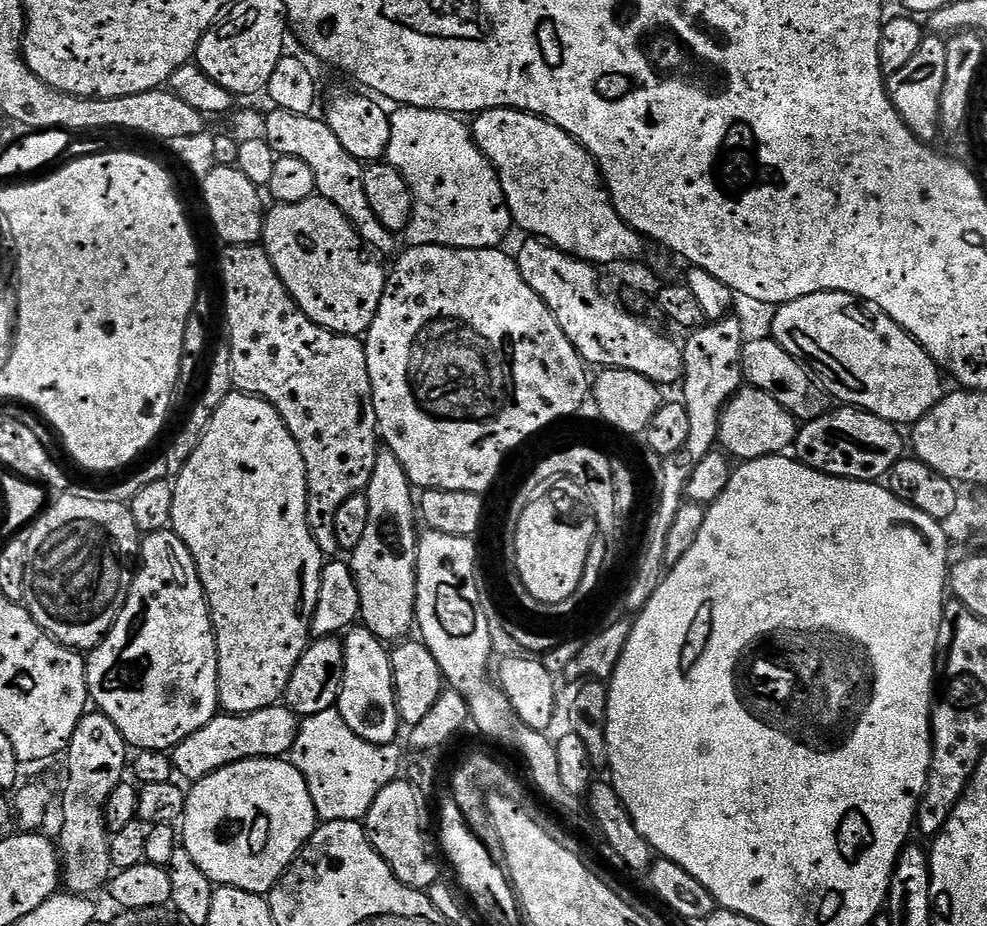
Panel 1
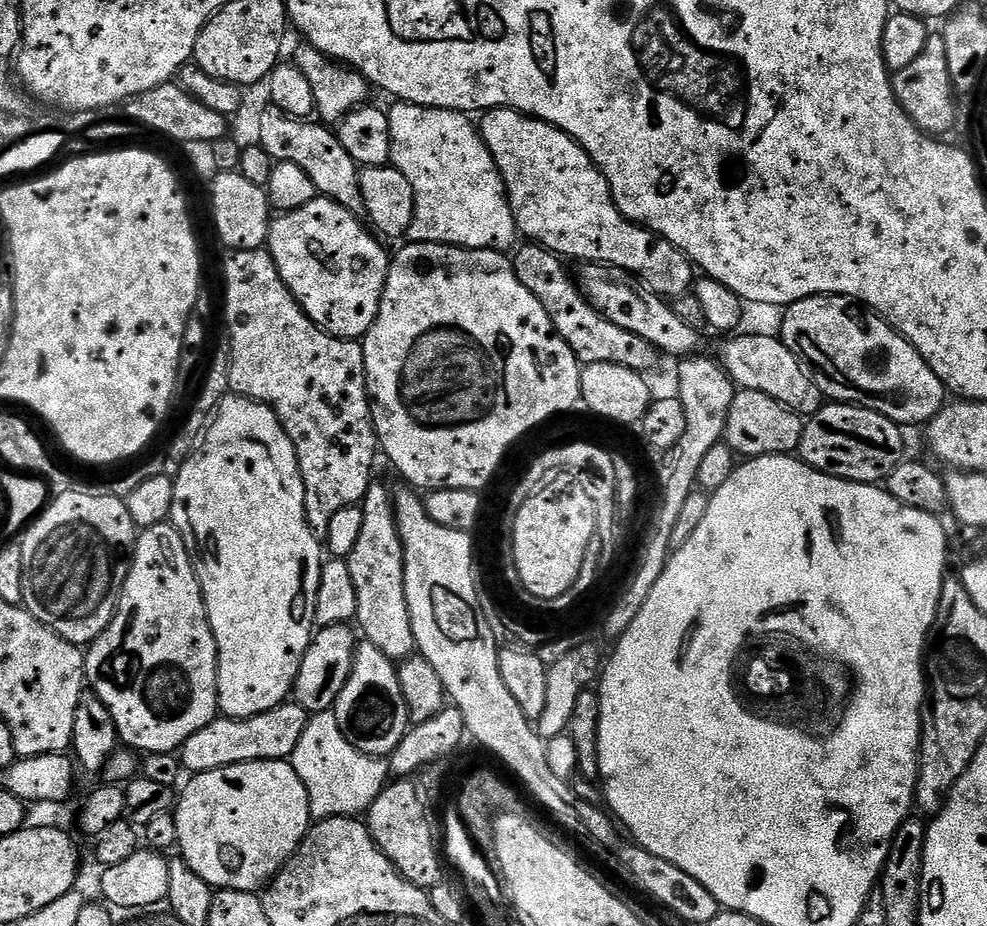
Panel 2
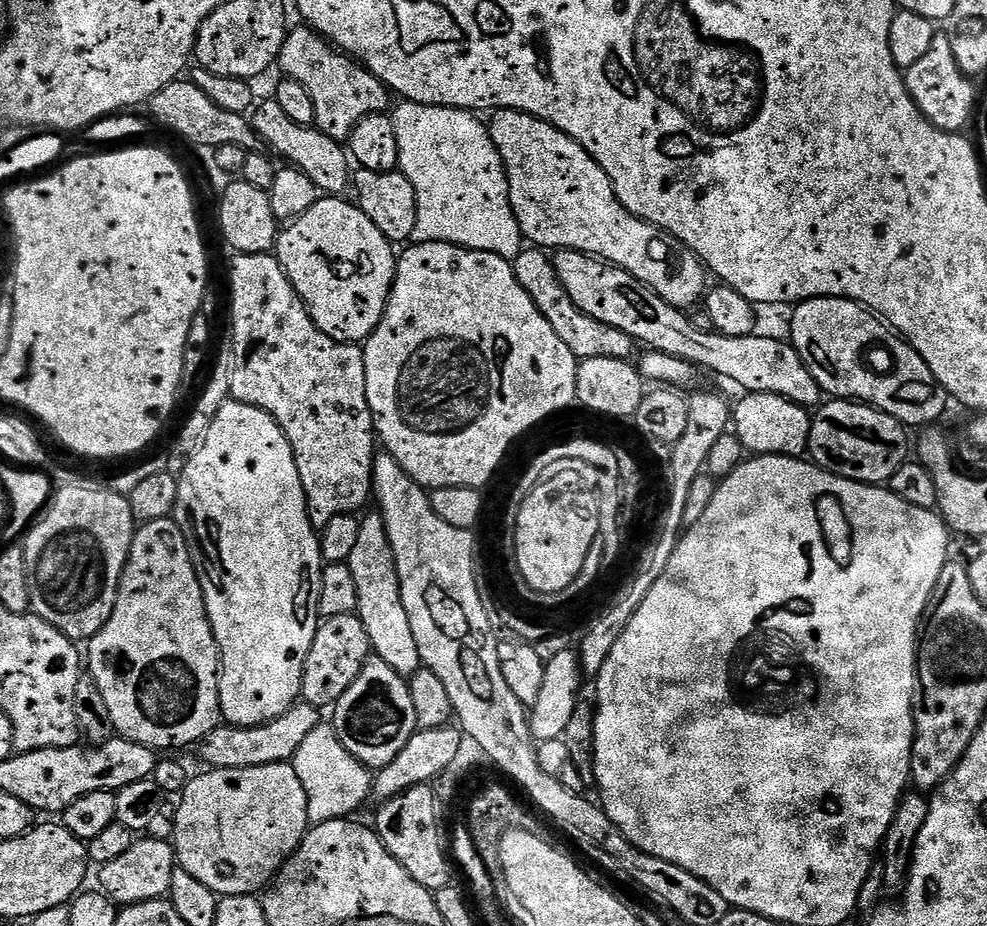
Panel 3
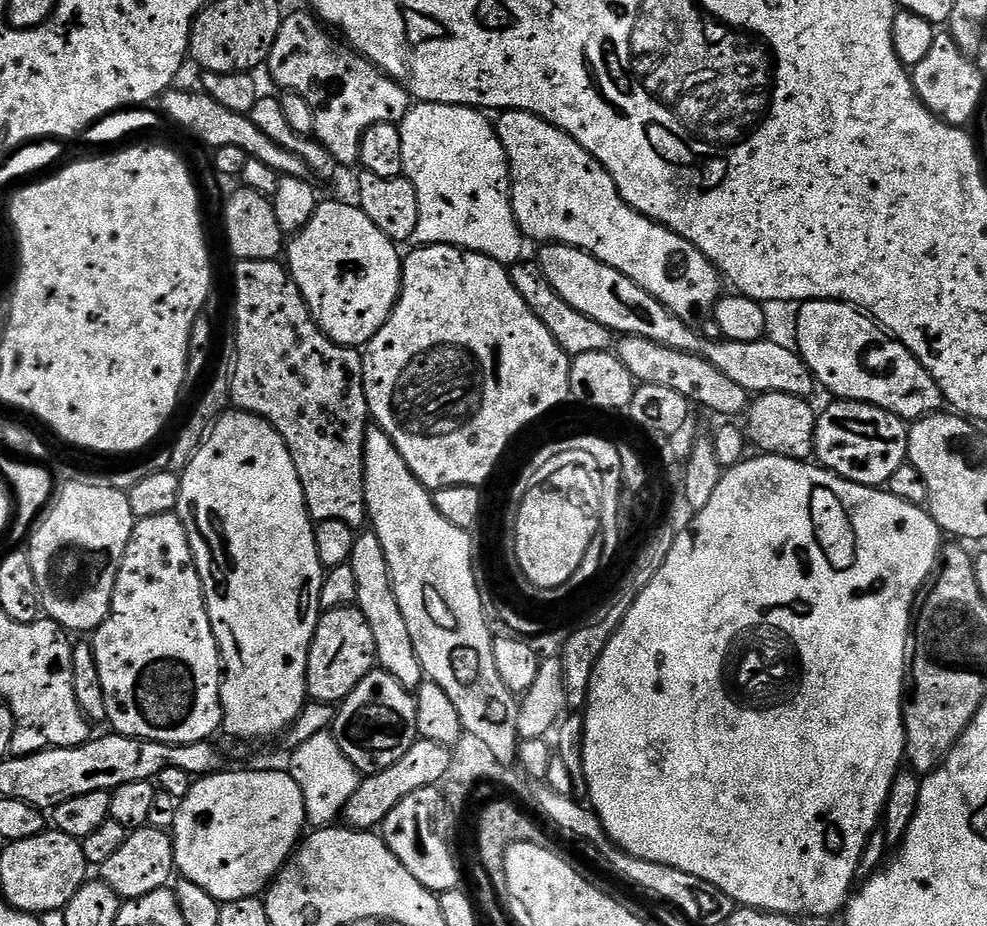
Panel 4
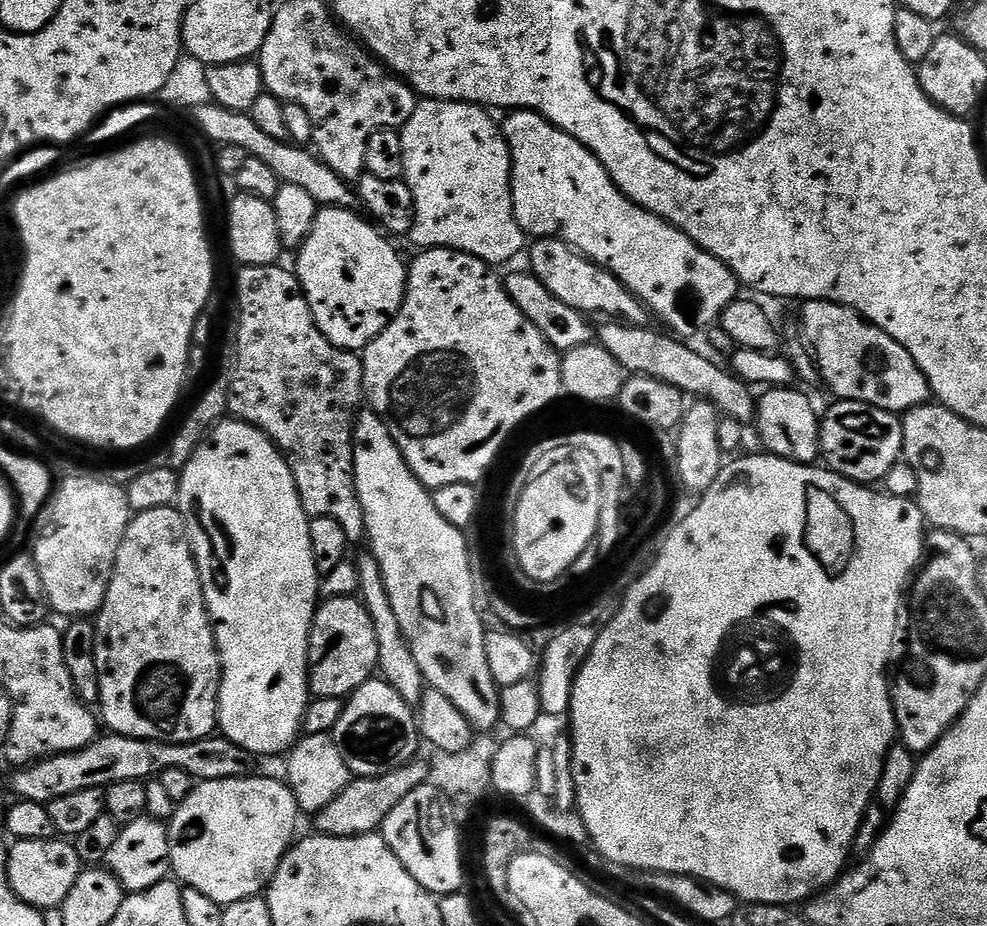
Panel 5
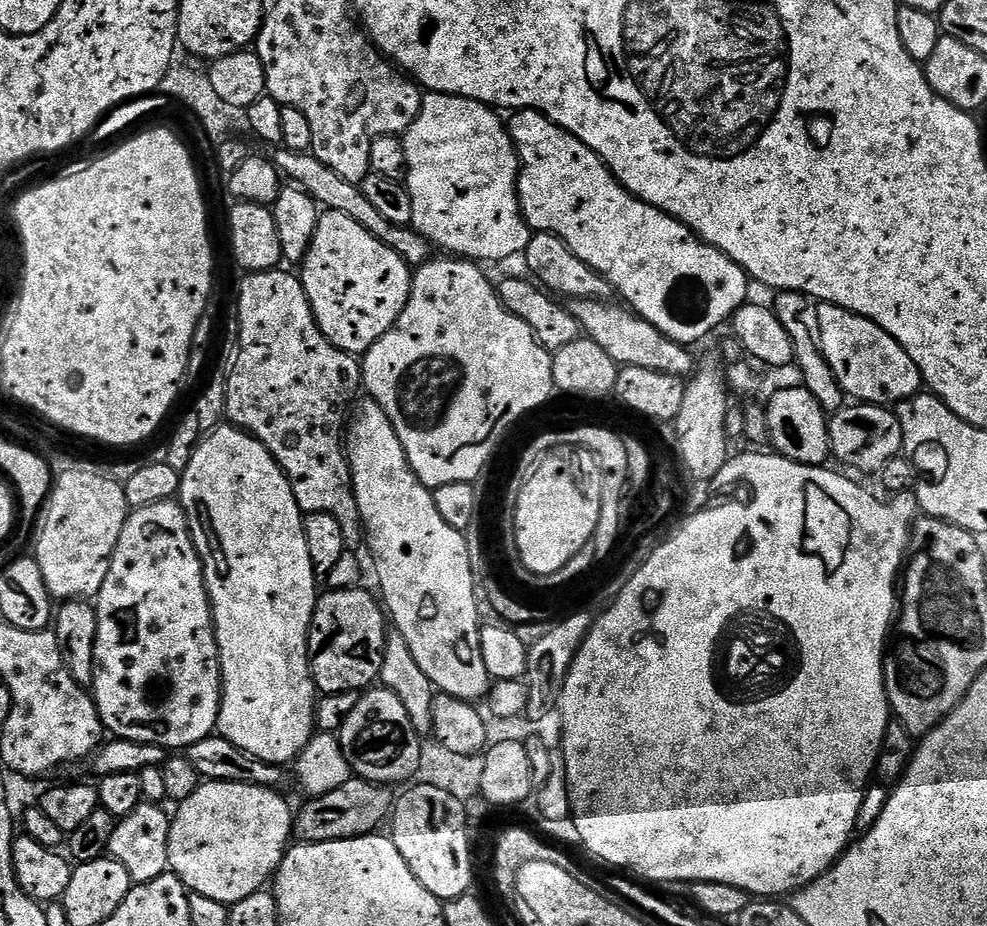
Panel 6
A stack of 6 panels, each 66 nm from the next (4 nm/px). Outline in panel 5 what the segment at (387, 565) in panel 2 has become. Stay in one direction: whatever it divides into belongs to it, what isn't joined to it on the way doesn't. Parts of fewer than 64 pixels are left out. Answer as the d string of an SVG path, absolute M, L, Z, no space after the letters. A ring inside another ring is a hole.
M364 554L361 560L355 561L360 579L359 599L363 600L366 610L374 622L378 634L378 669L379 675L410 705L419 705L424 696L426 681L418 662L414 658L412 648L402 634L402 626L398 626L398 617L394 614L394 606L390 606L390 594L386 594L386 582L382 582L382 570L378 562L370 554Z

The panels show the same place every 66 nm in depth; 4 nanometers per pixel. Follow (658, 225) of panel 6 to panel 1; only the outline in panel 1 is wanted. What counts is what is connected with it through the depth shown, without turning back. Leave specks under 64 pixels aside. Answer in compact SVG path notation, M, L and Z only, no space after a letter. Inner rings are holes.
M495 108L494 110L486 110L485 112L479 113L473 120L476 121L471 121L470 124L472 137L476 139L476 145L482 150L482 154L485 158L496 167L496 173L502 182L504 197L508 203L508 209L512 215L512 222L515 227L520 228L523 232L527 232L529 237L543 238L547 240L548 243L554 245L554 247L560 248L564 252L569 252L571 256L576 256L580 260L587 260L588 263L597 266L605 266L604 264L613 264L613 266L616 266L621 262L635 260L641 255L640 251L643 250L644 244L646 245L645 237L635 232L632 227L620 217L618 210L612 205L612 197L608 195L608 189L600 175L600 169L596 161L589 156L588 152L573 136L566 134L566 130L554 126L542 116L533 116L531 112L520 112L517 108Z

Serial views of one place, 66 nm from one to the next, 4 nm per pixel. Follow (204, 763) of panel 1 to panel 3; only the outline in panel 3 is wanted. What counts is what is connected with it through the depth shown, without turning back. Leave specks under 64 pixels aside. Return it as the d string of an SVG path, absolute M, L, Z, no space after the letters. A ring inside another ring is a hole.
M297 702L293 708L286 710L286 714L265 724L249 728L233 728L231 726L215 728L210 735L204 737L198 751L200 751L201 758L208 763L205 765L209 769L238 770L239 768L257 768L271 764L287 764L296 757L296 751L298 746L302 746L302 741L313 730L318 730L321 722L321 709Z

